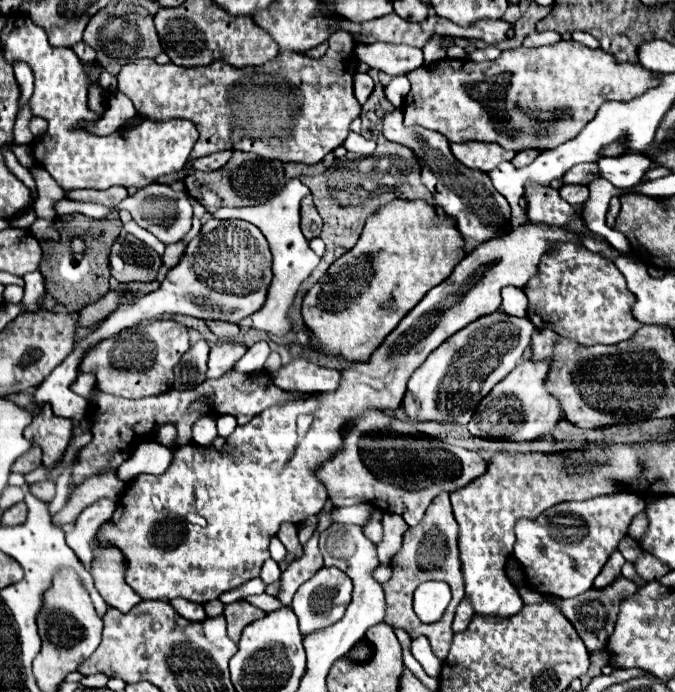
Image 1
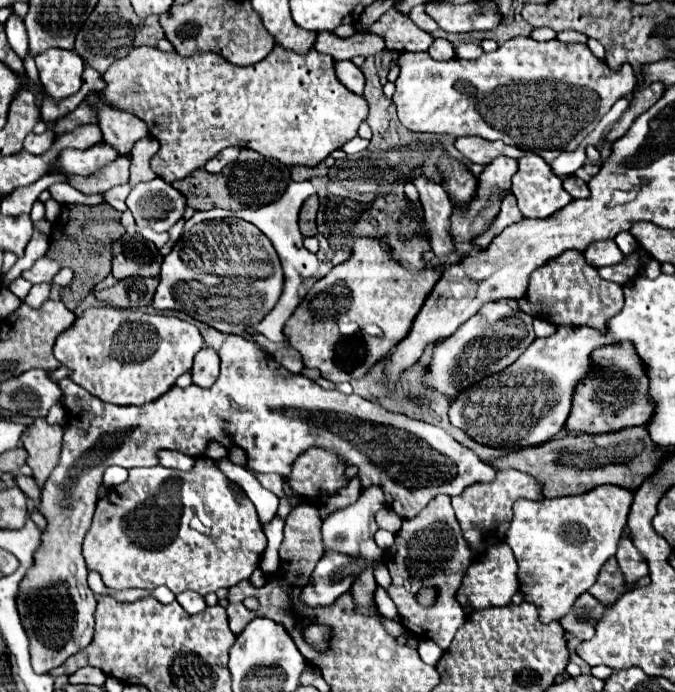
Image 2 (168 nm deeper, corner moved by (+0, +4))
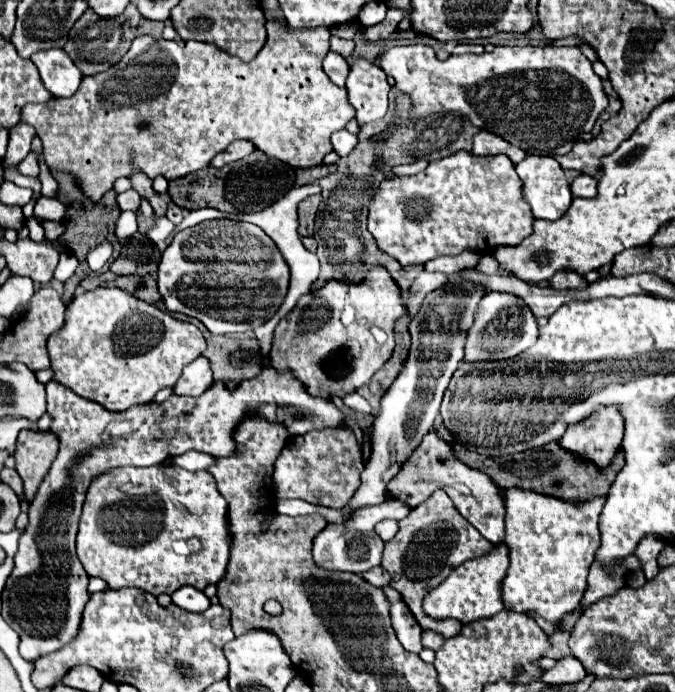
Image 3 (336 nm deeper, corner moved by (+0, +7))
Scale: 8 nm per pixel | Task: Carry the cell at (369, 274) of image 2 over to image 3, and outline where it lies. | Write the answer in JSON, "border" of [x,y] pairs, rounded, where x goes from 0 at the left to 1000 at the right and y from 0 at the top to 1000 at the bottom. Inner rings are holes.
{"border":[[[551,386],[542,395],[542,403],[533,409],[492,403],[477,418],[444,429],[439,444],[412,467],[400,504],[400,522],[412,533],[433,533],[439,545],[456,556],[456,568],[468,568],[486,577],[492,571],[510,574],[513,568],[542,556],[551,542],[578,519],[584,504],[584,470],[593,458],[601,455],[601,449],[599,423],[593,415],[587,415],[587,406],[569,386]]]}

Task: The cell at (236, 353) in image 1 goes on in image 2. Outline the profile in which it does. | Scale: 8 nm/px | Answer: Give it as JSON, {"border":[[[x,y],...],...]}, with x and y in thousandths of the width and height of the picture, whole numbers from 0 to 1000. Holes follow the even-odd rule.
{"border":[[[299,503],[293,509],[293,517],[287,517],[287,529],[281,535],[284,555],[296,561],[308,561],[320,552],[326,538],[326,517],[314,503]]]}

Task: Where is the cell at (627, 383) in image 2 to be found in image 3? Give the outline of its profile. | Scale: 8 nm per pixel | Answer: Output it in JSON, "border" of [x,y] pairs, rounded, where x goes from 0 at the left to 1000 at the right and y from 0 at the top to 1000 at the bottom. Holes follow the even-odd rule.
{"border":[[[904,585],[889,588],[859,611],[841,614],[830,643],[886,675],[898,675],[916,652],[921,632],[924,603],[910,585]]]}

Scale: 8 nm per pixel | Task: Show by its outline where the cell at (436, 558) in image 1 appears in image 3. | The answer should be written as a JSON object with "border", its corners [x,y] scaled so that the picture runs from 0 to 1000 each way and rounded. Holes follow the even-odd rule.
{"border":[[[643,710],[637,721],[613,733],[604,747],[590,753],[590,759],[593,764],[587,776],[581,776],[581,782],[572,785],[566,808],[566,819],[581,831],[578,848],[584,848],[596,860],[596,868],[604,874],[604,880],[610,883],[625,909],[646,912],[658,923],[667,923],[676,915],[681,915],[684,900],[676,895],[643,895],[631,889],[625,868],[634,854],[649,848],[670,828],[676,816],[717,802],[723,793],[729,793],[729,785],[720,782],[708,770],[708,764],[702,764],[679,741],[670,721],[658,710]]]}

